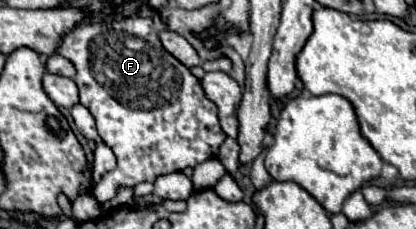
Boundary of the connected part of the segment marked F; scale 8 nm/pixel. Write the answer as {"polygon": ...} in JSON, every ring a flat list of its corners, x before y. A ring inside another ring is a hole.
{"polygon":[[124,18,120,22,80,24,76,30,72,30,72,34,64,36,58,54,76,66,78,74,74,82,78,82,80,104,90,110,96,120,98,136,118,160,118,166,92,188,92,196,98,204,112,200,118,194,118,188,134,188,140,182,154,182,162,174,180,172,186,166,194,168,216,156,220,142,226,138,218,124,218,108,206,98,202,84,192,76,192,72,164,50,158,32,154,30,152,18],[168,108,180,108,180,112,172,118]]}

